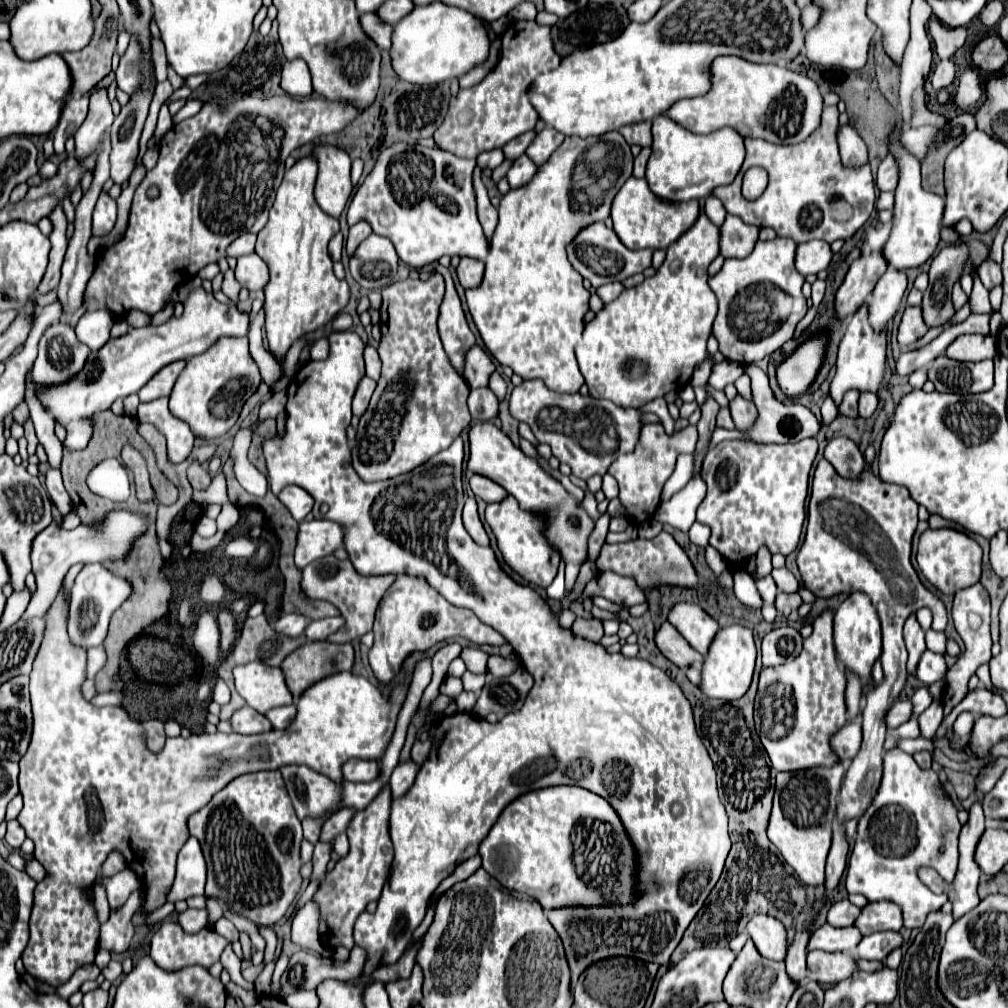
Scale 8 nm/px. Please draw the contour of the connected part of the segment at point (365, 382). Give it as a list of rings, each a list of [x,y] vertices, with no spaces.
[[[363,377],[359,381],[357,391],[355,391],[355,397],[353,397],[353,415],[363,415],[365,413],[373,391],[375,391],[375,381],[369,379],[369,377]]]

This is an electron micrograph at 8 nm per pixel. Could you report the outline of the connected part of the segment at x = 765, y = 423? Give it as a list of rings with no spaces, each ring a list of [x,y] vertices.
[[[747,365],[745,367],[747,375],[751,377],[751,393],[753,393],[753,403],[757,407],[757,419],[755,423],[743,431],[747,437],[751,437],[751,441],[759,441],[759,443],[795,443],[801,441],[805,437],[815,437],[817,431],[821,429],[819,419],[801,403],[791,403],[789,407],[785,407],[781,401],[775,399],[771,387],[767,385],[767,373],[761,371],[755,365]]]

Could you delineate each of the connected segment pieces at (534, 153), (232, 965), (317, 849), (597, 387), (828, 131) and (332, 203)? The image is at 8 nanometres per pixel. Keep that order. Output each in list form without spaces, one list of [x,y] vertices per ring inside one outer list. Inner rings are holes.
[[[545,127],[541,133],[535,135],[535,139],[531,141],[531,145],[527,147],[525,155],[535,163],[535,165],[541,165],[543,161],[547,161],[551,157],[551,153],[563,143],[565,135],[551,129],[551,127]]]
[[[227,945],[227,947],[225,947],[225,951],[221,953],[221,965],[229,971],[229,975],[233,983],[241,985],[241,987],[246,990],[254,990],[254,984],[248,984],[248,982],[241,977],[241,961],[239,961],[239,957],[233,953],[231,945]]]
[[[318,842],[314,847],[312,863],[313,872],[310,881],[320,879],[326,872],[327,863],[330,861],[330,854],[333,851],[333,845],[330,842]]]
[[[701,213],[695,225],[685,231],[679,241],[669,245],[667,257],[653,277],[647,277],[643,283],[631,289],[623,289],[617,299],[597,311],[595,319],[585,325],[581,341],[575,345],[577,361],[591,397],[613,401],[619,407],[637,409],[657,397],[665,397],[669,391],[681,391],[689,383],[693,369],[701,365],[707,355],[707,337],[711,335],[711,325],[717,313],[715,293],[711,293],[707,285],[707,267],[717,255],[719,229],[705,213]]]
[[[825,107],[821,115],[821,125],[803,143],[797,145],[775,145],[769,141],[745,139],[747,157],[739,175],[731,185],[715,189],[713,195],[723,201],[727,213],[741,217],[745,223],[755,227],[771,227],[775,229],[777,237],[787,237],[795,243],[813,239],[833,243],[837,239],[845,241],[853,237],[875,209],[875,183],[869,163],[861,167],[845,167],[841,163],[839,147],[835,141],[835,133],[839,127],[837,117],[837,107]],[[749,167],[763,167],[769,173],[769,185],[765,193],[755,201],[747,201],[741,195],[741,179]],[[837,197],[847,199],[855,209],[853,217],[847,223],[837,223],[831,217],[831,201]]]
[[[327,143],[315,145],[311,155],[317,159],[319,165],[319,173],[315,181],[315,199],[325,213],[339,219],[353,189],[349,177],[351,157],[347,151]]]

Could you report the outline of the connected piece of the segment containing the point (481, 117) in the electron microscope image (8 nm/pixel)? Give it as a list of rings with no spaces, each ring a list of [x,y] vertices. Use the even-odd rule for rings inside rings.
[[[513,21],[503,33],[503,51],[497,67],[475,87],[459,89],[457,95],[451,95],[449,111],[433,135],[435,145],[459,157],[475,159],[481,151],[503,147],[513,137],[531,131],[539,115],[525,99],[525,91],[531,85],[533,75],[555,69],[559,61],[561,57],[551,45],[549,27],[541,27],[535,21]]]

